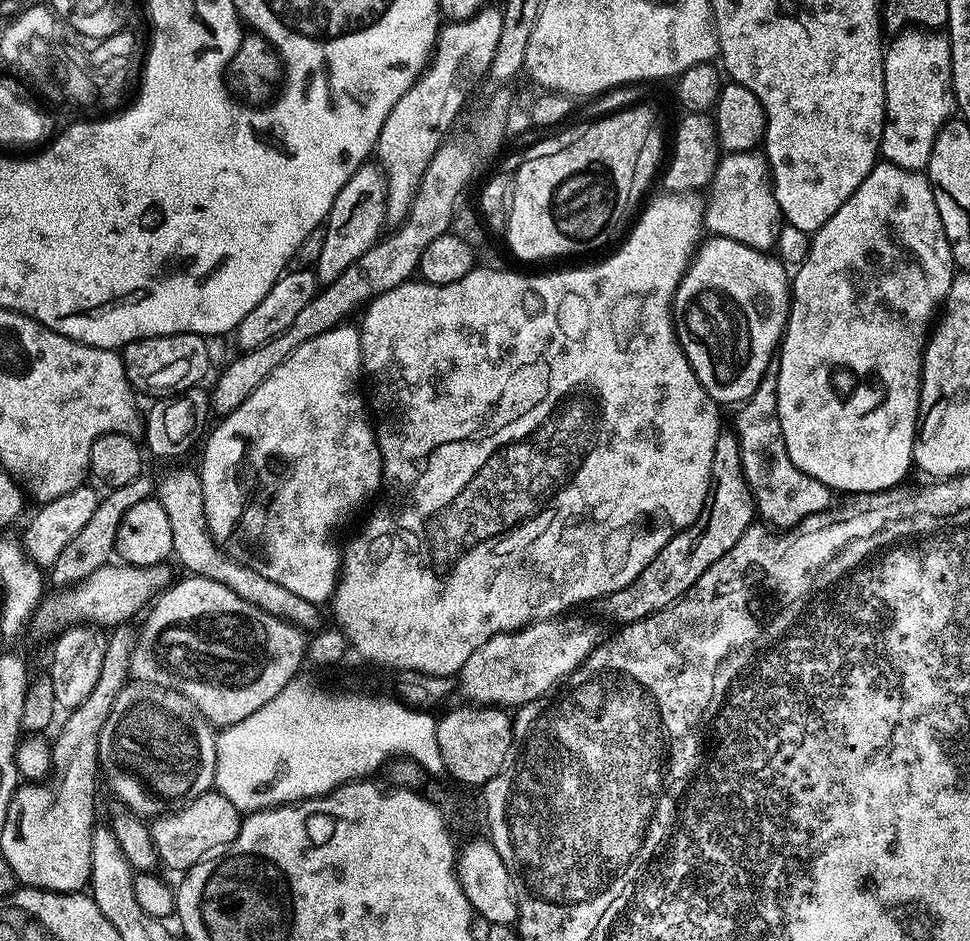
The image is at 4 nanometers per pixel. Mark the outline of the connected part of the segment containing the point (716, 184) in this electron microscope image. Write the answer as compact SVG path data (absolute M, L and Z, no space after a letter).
M759 151L721 155L708 194L704 209L704 227L712 236L725 236L751 248L772 250L780 236L782 217L772 193L772 178L767 159Z

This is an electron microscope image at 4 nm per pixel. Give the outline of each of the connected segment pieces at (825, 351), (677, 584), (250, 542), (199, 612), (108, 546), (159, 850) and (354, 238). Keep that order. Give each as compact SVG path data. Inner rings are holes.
M887 162L877 163L872 169L870 175L864 179L862 186L858 186L858 190L854 190L854 194L850 194L848 201L840 207L838 214L834 214L817 232L811 233L810 240L812 245L808 248L808 253L804 256L804 261L800 264L800 269L794 272L790 280L790 303L788 306L788 324L784 328L784 339L780 341L778 349L778 422L782 426L782 438L786 446L786 454L790 454L790 462L794 462L794 466L798 470L802 470L806 474L810 474L810 478L818 478L818 482L822 482L833 493L836 492L884 492L887 488L892 488L895 484L900 484L904 480L904 475L908 472L908 467L913 467L912 446L918 439L918 421L920 418L920 379L922 378L922 370L924 369L924 347L928 345L928 337L930 329L934 324L934 317L937 315L938 309L943 305L946 298L946 290L950 290L950 282L954 275L954 265L952 263L952 251L950 250L950 242L946 238L946 230L942 226L942 218L938 218L938 206L934 202L934 194L932 187L928 184L927 175L923 171L911 172L905 168L899 168Z
M721 430L718 442L714 442L708 497L698 518L689 528L677 532L670 543L662 546L650 566L646 566L630 586L607 596L602 607L617 620L617 625L623 626L670 606L692 589L694 582L698 582L698 578L702 578L702 574L706 574L706 570L710 570L710 566L714 566L714 562L718 562L718 558L722 558L738 538L742 538L747 528L753 527L752 516L754 501L740 465L740 443L735 431Z
M356 326L348 327L331 328L326 334L318 334L318 338L310 338L310 342L302 342L302 346L298 346L290 354L290 358L286 358L286 362L278 366L278 370L274 370L274 374L270 374L270 378L266 378L266 382L262 382L262 386L258 386L258 390L254 390L250 398L246 398L246 402L242 402L242 406L238 406L230 415L223 417L219 421L220 425L207 433L203 441L204 457L200 460L200 468L198 467L208 533L212 536L212 543L231 560L237 560L239 564L244 564L250 570L262 574L262 578L270 582L278 582L278 586L286 586L286 590L298 594L298 598L306 598L306 602L317 606L323 605L323 600L324 603L331 601L340 573L342 552L339 547L336 549L336 544L332 541L332 531L335 530L336 524L343 522L344 516L358 511L367 496L379 493L384 479L382 454L376 441L376 430L370 419L365 397L364 400L360 397L360 380L362 384L360 330Z
M191 574L185 575L185 577L185 580L177 579L171 586L165 588L147 609L146 615L143 617L143 619L145 618L144 625L141 626L140 633L137 631L134 636L134 643L128 658L128 670L137 680L160 684L164 688L175 688L208 719L209 724L217 729L229 728L234 722L242 722L242 718L250 718L250 714L254 714L254 710L262 710L262 706L266 706L266 702L270 702L270 698L278 695L291 680L297 679L299 672L296 671L299 670L300 663L303 665L306 660L306 636L301 629L294 627L288 621L279 620L276 616L266 614L250 602L242 602L242 598L238 598L238 594L234 594L234 590L226 590L226 586L222 586L222 582L214 582L210 578Z
M148 474L134 478L134 482L126 482L126 486L108 488L105 496L103 493L97 499L94 514L90 514L86 526L82 526L82 530L78 530L78 534L74 534L74 538L70 538L70 542L66 542L62 554L58 554L58 558L50 566L51 583L53 580L53 585L56 586L74 585L86 579L99 567L109 563L116 550L116 530L122 520L122 514L126 514L126 510L130 510L130 506L134 506L135 503L149 499L153 492L154 480L151 480Z
M209 790L194 798L184 808L151 821L156 855L161 865L187 870L209 854L228 847L240 829L242 814L221 792Z
M372 162L361 164L360 169L350 178L350 182L342 186L323 225L322 254L318 254L318 262L314 266L316 279L321 285L334 282L334 278L338 278L338 274L342 274L346 266L362 258L362 254L366 254L366 250L370 250L372 245L381 239L380 227L385 227L386 224L384 203L387 197L384 173Z

